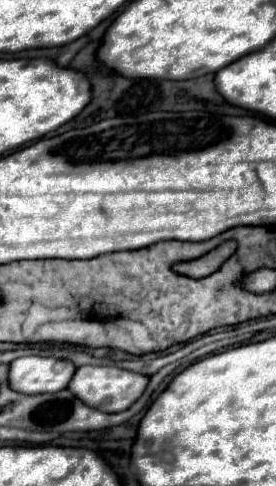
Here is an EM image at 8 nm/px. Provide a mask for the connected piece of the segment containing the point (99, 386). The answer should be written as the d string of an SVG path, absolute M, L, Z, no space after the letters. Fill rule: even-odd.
M84 365L84 367L76 369L72 381L68 383L68 391L92 409L100 409L104 413L120 413L120 411L128 409L144 393L146 385L148 385L148 377L132 373L132 371L124 371L118 367Z

